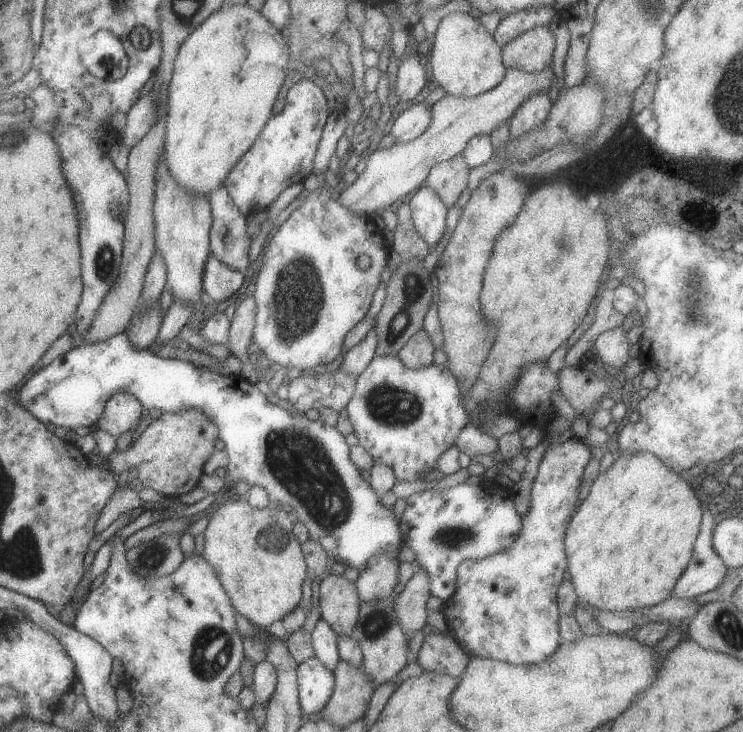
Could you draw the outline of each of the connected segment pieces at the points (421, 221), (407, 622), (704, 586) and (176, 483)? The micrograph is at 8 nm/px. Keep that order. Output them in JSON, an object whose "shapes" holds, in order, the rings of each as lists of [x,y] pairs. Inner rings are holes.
{"shapes":[[[[420,187],[409,201],[416,236],[422,237],[432,249],[447,228],[449,208],[432,187]]],[[[420,564],[417,565],[418,571],[404,587],[399,588],[394,603],[394,610],[408,640],[426,626],[426,602],[432,595],[429,574]]],[[[704,508],[704,520],[700,525],[693,555],[686,570],[680,575],[672,589],[670,597],[677,599],[689,599],[710,592],[718,583],[724,580],[727,566],[712,544],[712,531],[716,521],[715,515]]],[[[200,409],[163,412],[160,418],[148,425],[134,444],[130,444],[128,450],[115,450],[106,457],[106,461],[116,476],[124,467],[137,467],[140,474],[137,481],[144,486],[153,488],[164,498],[180,497],[199,486],[200,476],[205,473],[204,465],[217,451],[218,438],[217,426]]]]}

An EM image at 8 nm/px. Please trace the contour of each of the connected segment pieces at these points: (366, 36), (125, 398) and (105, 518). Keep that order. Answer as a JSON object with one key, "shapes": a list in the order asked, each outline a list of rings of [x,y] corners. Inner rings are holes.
{"shapes":[[[[365,5],[366,21],[361,32],[365,50],[379,52],[391,40],[392,29],[381,7]]],[[[119,392],[108,399],[96,426],[100,433],[108,432],[118,438],[139,425],[146,415],[142,403],[129,392]]],[[[117,484],[115,486],[115,491],[112,496],[109,496],[108,502],[104,505],[97,520],[95,526],[96,536],[108,528],[120,514],[143,506],[144,501],[140,499],[138,493],[132,487],[130,488],[129,485],[122,486]]]]}

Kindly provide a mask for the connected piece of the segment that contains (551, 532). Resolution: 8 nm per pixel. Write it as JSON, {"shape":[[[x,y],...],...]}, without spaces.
{"shape":[[[556,434],[548,440],[545,456],[540,461],[532,485],[529,511],[521,516],[521,529],[511,547],[481,559],[463,560],[457,568],[455,593],[442,603],[448,631],[476,657],[513,665],[538,664],[552,656],[561,645],[557,592],[568,566],[564,539],[569,522],[581,502],[580,485],[592,453],[590,446],[579,438],[560,442],[558,436]]]}

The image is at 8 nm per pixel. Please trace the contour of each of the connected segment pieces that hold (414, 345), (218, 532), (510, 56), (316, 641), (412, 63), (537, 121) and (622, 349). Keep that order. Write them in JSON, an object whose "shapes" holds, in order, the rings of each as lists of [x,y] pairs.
{"shapes":[[[[426,328],[410,337],[407,345],[399,350],[398,358],[411,370],[426,370],[433,363],[434,345]]],[[[228,497],[211,514],[208,526],[203,532],[205,549],[203,557],[214,567],[218,580],[228,593],[238,614],[245,616],[255,627],[265,630],[273,622],[282,619],[302,600],[302,583],[307,575],[307,564],[301,543],[292,531],[295,518],[285,508],[259,509],[245,498],[230,500]]],[[[544,24],[531,28],[501,48],[505,68],[526,72],[542,71],[552,67],[556,46],[552,29]]],[[[322,618],[317,620],[311,635],[313,649],[315,650],[314,657],[318,657],[327,669],[333,671],[341,659],[338,648],[338,639],[340,636]]],[[[411,49],[400,60],[395,82],[395,92],[400,108],[414,103],[414,97],[427,85],[428,72],[424,68],[426,59],[418,55],[416,49]]],[[[538,91],[528,96],[509,120],[511,140],[519,139],[524,133],[539,127],[546,120],[551,108],[548,91]]],[[[615,327],[600,334],[592,345],[605,366],[615,373],[621,371],[632,359],[633,344],[630,344],[626,334],[623,327]]]]}

